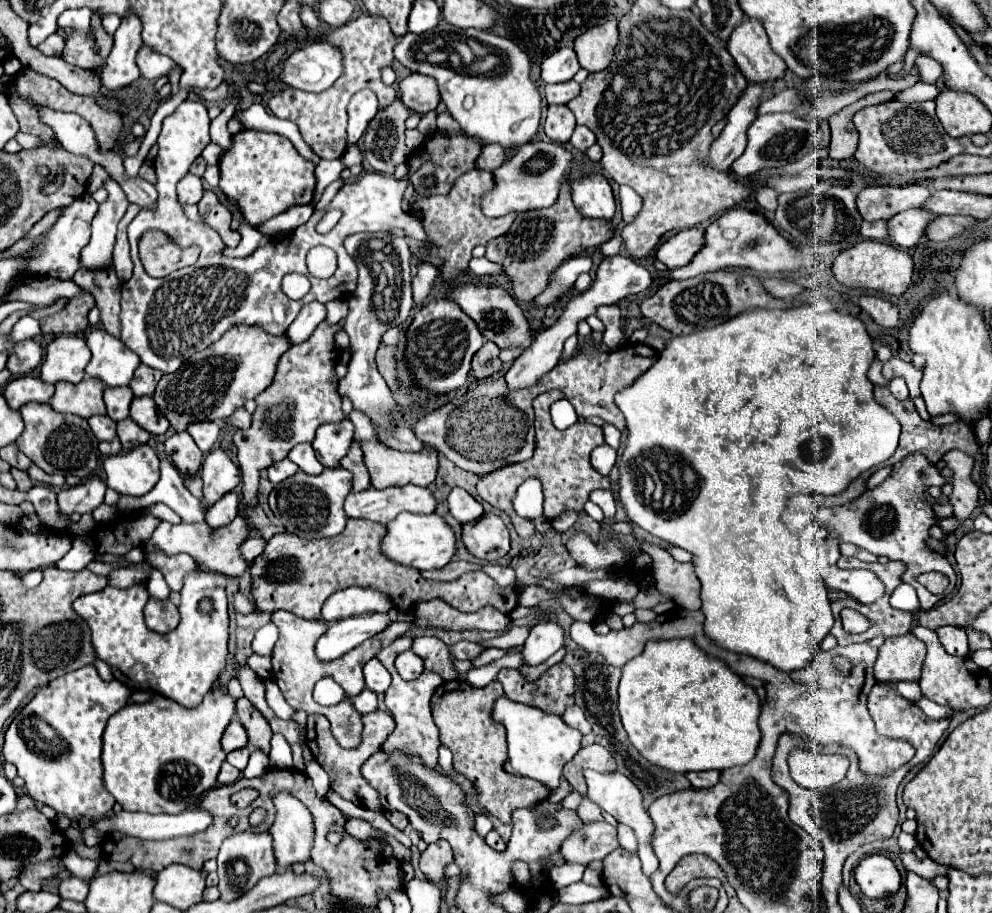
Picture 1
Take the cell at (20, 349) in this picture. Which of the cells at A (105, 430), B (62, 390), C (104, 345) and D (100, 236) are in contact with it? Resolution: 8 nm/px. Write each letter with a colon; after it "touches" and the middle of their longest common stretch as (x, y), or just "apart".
A: apart
B: apart
C: apart
D: apart

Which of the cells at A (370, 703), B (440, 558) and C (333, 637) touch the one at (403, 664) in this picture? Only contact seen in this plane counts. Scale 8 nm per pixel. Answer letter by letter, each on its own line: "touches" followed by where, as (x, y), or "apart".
A: apart
B: apart
C: apart

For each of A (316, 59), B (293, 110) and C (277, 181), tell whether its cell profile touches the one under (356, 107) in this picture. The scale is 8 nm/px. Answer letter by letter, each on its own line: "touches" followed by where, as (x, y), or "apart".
A: apart
B: touches (349, 104)
C: apart

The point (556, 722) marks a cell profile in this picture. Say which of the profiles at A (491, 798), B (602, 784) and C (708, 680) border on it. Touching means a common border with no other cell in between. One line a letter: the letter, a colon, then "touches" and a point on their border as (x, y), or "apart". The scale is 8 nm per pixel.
A: touches (500, 724)
B: apart
C: apart

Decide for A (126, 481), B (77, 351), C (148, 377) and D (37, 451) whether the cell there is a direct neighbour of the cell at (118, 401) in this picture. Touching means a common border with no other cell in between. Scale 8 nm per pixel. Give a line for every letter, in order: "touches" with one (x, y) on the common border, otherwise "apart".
A: apart
B: apart
C: touches (132, 391)
D: apart

